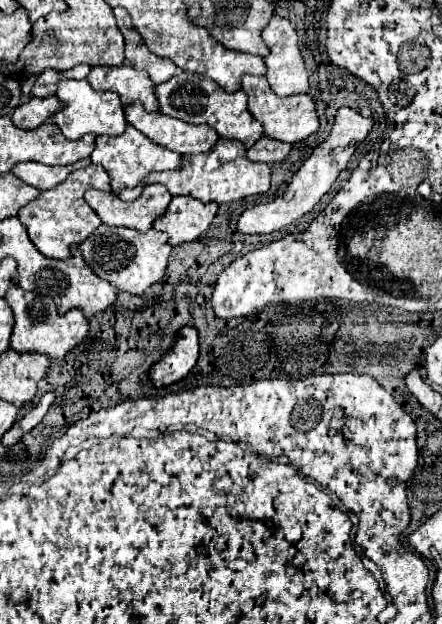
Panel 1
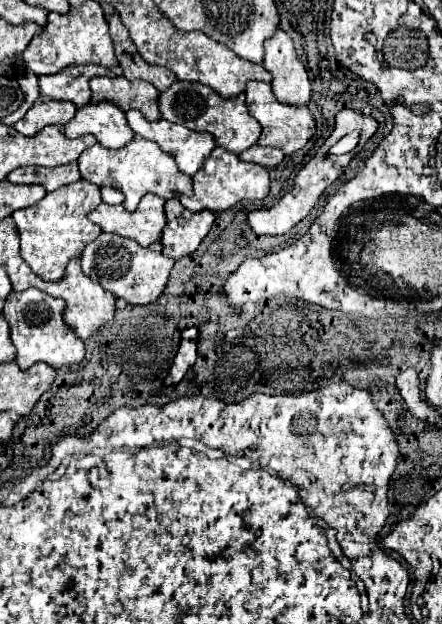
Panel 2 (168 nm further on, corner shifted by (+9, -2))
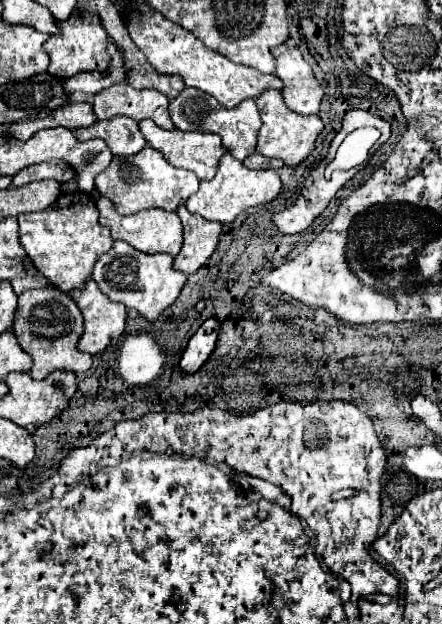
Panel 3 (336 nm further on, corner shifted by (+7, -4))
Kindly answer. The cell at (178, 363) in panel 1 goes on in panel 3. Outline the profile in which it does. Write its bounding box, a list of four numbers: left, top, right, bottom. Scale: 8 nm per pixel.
[181,318,219,374]

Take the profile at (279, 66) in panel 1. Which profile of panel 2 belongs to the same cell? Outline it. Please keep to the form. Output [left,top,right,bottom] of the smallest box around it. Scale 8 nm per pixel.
[265,30,311,104]

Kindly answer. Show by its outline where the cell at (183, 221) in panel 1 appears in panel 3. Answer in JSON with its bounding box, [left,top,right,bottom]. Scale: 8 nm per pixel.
[175,206,221,274]

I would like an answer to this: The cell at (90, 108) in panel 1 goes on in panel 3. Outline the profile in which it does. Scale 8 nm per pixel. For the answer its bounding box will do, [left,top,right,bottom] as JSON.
[75,116,147,156]

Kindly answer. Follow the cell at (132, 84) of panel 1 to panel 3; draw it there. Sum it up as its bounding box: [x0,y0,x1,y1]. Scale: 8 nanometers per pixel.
[93,82,173,130]

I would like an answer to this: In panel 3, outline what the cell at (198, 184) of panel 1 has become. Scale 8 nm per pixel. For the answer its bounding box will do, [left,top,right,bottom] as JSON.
[185,154,281,224]

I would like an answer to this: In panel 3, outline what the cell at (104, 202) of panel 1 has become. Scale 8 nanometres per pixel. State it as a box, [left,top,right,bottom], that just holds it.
[95,196,183,256]

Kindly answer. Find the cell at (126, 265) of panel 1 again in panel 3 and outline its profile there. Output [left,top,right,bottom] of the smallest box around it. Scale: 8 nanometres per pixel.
[93,242,187,320]

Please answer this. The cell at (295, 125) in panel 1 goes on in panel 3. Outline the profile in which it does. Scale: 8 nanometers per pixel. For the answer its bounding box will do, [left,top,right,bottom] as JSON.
[257,90,323,166]

